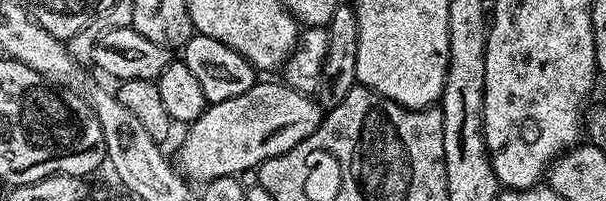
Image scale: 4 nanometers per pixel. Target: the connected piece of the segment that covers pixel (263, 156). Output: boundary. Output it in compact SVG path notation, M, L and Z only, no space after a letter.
M257 81L242 96L230 100L211 103L198 120L194 120L185 130L184 139L174 154L174 165L189 183L207 184L222 176L244 176L247 170L255 171L266 160L290 152L294 144L306 140L314 128L318 128L322 117L322 107L315 97L300 94L294 88L284 85L283 81Z

